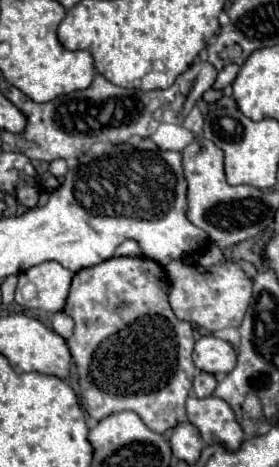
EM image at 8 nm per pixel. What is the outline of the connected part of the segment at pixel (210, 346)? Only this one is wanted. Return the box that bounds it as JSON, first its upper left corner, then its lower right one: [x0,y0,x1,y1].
[194,336,236,376]

